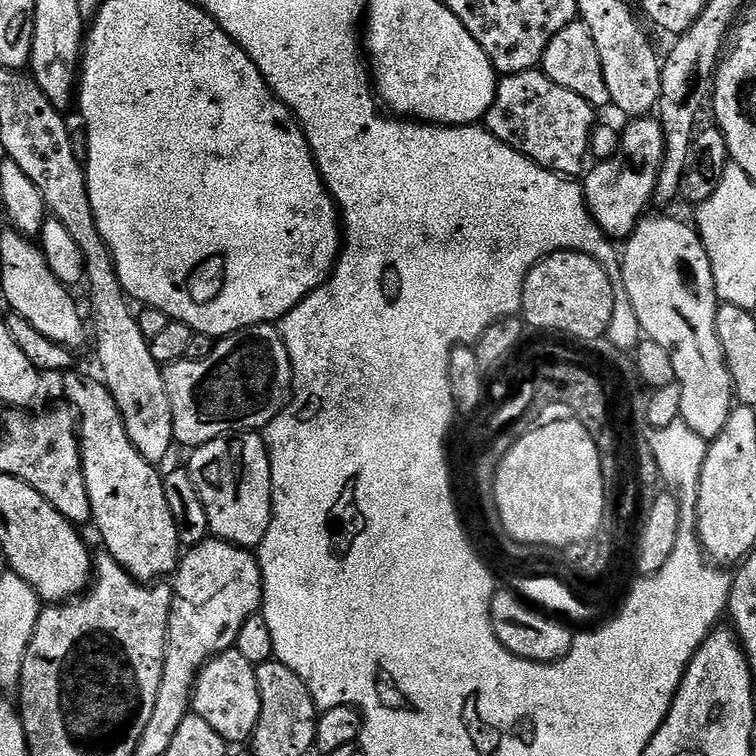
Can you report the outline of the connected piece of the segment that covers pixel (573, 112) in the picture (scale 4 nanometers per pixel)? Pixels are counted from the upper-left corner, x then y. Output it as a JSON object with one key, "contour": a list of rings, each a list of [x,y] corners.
{"contour":[[[533,70],[505,76],[497,83],[486,127],[502,142],[529,156],[534,163],[562,176],[576,178],[585,171],[584,159],[587,161],[590,156],[588,143],[598,123],[596,116],[597,109],[586,102],[586,98],[578,98],[574,90],[558,86],[558,82],[544,75],[543,71]]]}

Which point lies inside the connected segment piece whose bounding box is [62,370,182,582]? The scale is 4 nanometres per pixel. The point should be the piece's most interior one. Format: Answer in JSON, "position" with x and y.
{"position":[128,500]}

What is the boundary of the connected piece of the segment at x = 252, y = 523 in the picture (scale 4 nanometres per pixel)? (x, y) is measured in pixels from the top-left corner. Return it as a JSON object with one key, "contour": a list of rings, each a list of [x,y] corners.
{"contour":[[[256,430],[219,436],[201,444],[191,455],[192,461],[187,461],[186,467],[194,478],[194,486],[198,486],[202,506],[206,506],[209,533],[217,540],[225,540],[240,548],[259,549],[262,538],[266,538],[266,530],[270,530],[272,517],[272,458],[265,437]]]}

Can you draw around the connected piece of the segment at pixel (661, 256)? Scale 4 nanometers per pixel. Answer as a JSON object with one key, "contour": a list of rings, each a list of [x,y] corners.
{"contour":[[[648,214],[627,237],[625,244],[628,245],[622,248],[624,285],[626,294],[630,294],[630,306],[634,306],[634,314],[638,314],[641,333],[665,348],[666,354],[670,354],[674,362],[676,383],[682,390],[680,419],[690,426],[690,430],[695,430],[702,434],[704,440],[711,442],[715,436],[722,434],[722,426],[726,426],[726,418],[730,418],[730,410],[734,406],[734,389],[722,342],[716,333],[718,297],[710,258],[704,243],[700,241],[700,233],[691,223],[683,224],[672,216]]]}

